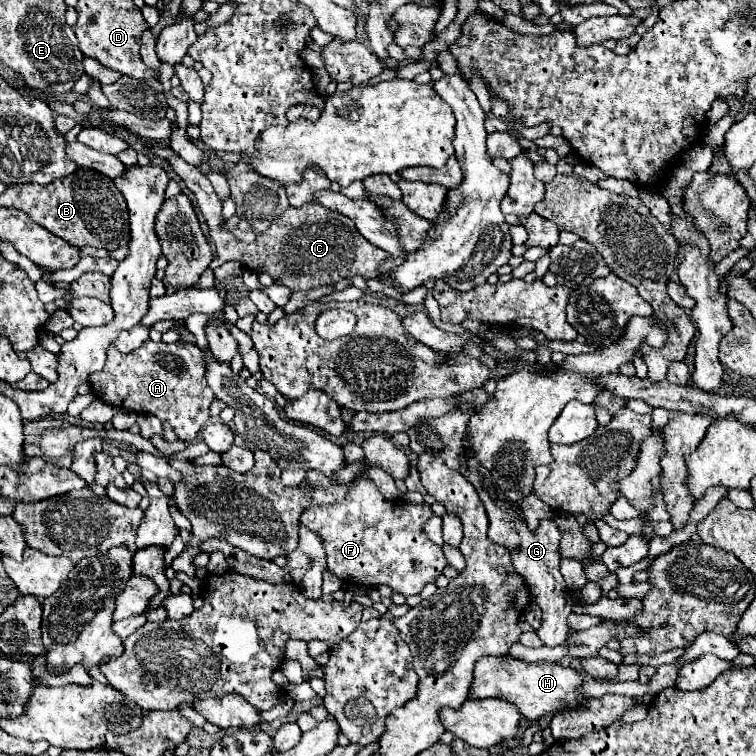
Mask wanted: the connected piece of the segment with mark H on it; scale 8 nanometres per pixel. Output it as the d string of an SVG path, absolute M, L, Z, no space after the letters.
M483 657L475 665L475 681L471 685L473 699L497 697L517 705L519 713L531 721L539 721L545 715L555 715L567 709L581 709L587 697L579 691L583 685L583 673L561 667L559 663L527 663L515 657Z

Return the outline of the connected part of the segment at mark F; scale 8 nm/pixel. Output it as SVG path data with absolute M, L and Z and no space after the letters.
M367 467L355 475L347 489L347 497L331 505L309 505L301 513L301 523L315 531L327 551L329 573L349 585L389 585L393 593L419 595L423 585L435 581L447 565L439 545L431 543L421 525L431 517L429 505L411 505L387 501L375 483L367 477Z

